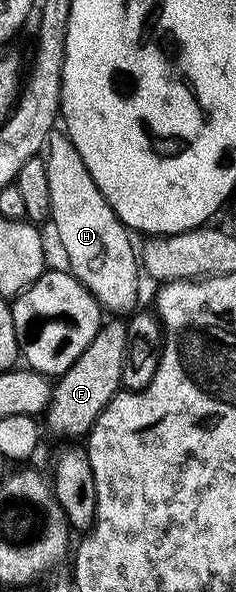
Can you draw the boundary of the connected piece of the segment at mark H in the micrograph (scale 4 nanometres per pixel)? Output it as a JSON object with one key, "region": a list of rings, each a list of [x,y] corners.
{"region":[[[55,133],[49,139],[48,152],[49,150],[50,155],[46,154],[44,158],[50,196],[49,221],[54,222],[54,234],[58,237],[63,252],[66,253],[65,265],[71,274],[78,277],[80,284],[84,284],[84,288],[88,288],[88,292],[96,296],[103,311],[114,316],[125,315],[137,307],[134,305],[138,302],[138,274],[140,278],[140,258],[136,253],[136,242],[134,246],[133,240],[130,239],[131,231],[116,216],[112,204],[108,204],[100,188],[96,188],[96,180],[92,180],[92,172],[88,172],[84,160],[80,160],[80,152],[76,152],[76,148],[65,133]]]}

